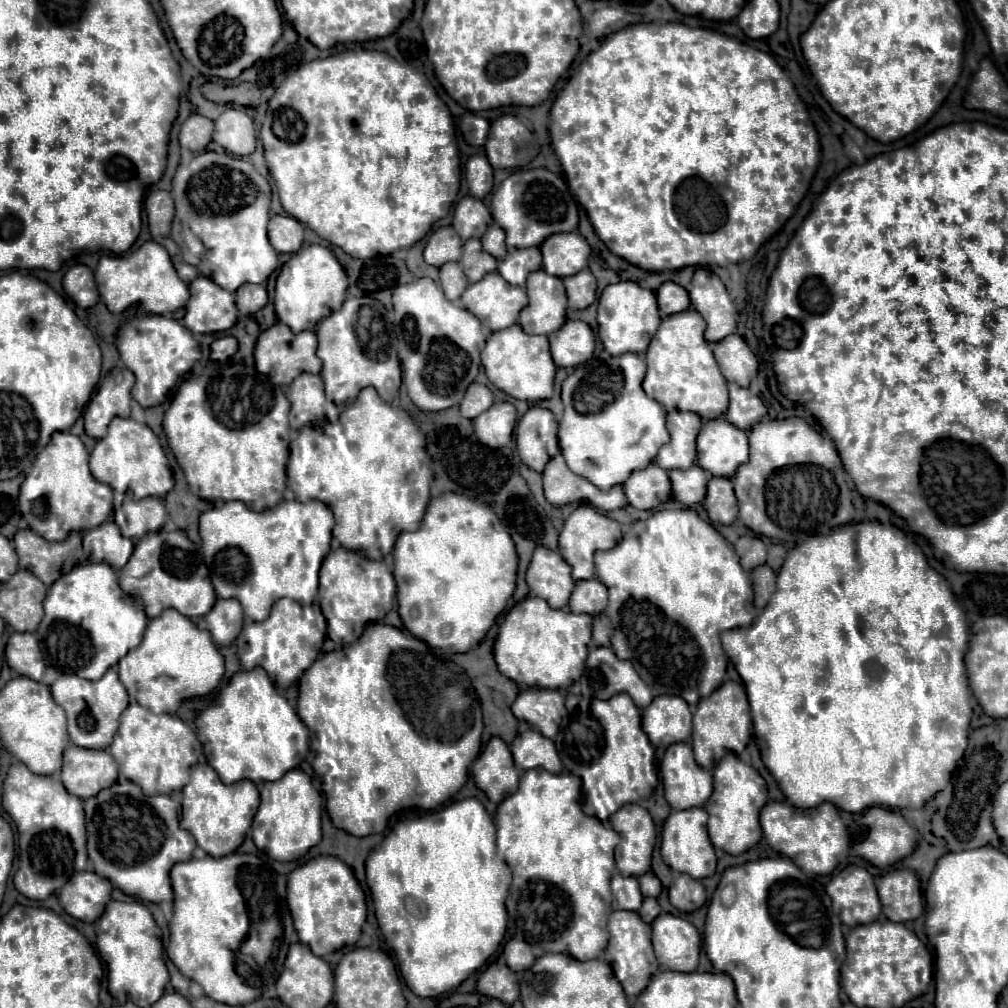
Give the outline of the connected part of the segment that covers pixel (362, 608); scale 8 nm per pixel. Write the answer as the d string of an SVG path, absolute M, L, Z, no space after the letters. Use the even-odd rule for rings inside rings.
M335 549L331 551L319 571L321 611L327 619L327 629L335 635L335 642L351 644L363 633L369 621L381 619L393 607L395 579L383 561L369 561L359 551Z

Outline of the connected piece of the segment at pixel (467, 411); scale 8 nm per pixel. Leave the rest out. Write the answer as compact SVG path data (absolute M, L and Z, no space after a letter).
M471 383L471 389L467 389L459 409L461 415L467 419L475 419L477 415L481 415L483 411L487 411L493 405L493 393L479 383Z

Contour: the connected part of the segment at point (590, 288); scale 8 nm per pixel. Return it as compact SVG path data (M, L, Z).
M583 269L571 277L563 279L567 289L567 299L571 309L587 309L595 301L595 277L589 269Z

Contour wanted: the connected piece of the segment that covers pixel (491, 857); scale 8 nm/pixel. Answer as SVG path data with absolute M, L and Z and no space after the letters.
M475 797L453 801L451 805L417 819L399 821L383 843L367 857L365 865L379 929L396 968L415 995L437 997L457 989L504 943L507 929L505 901L511 885L511 869L497 853L495 825Z

